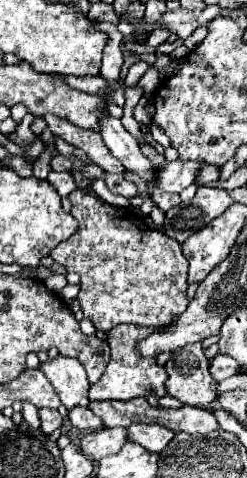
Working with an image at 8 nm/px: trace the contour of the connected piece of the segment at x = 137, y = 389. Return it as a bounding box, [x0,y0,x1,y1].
[89,326,165,402]

